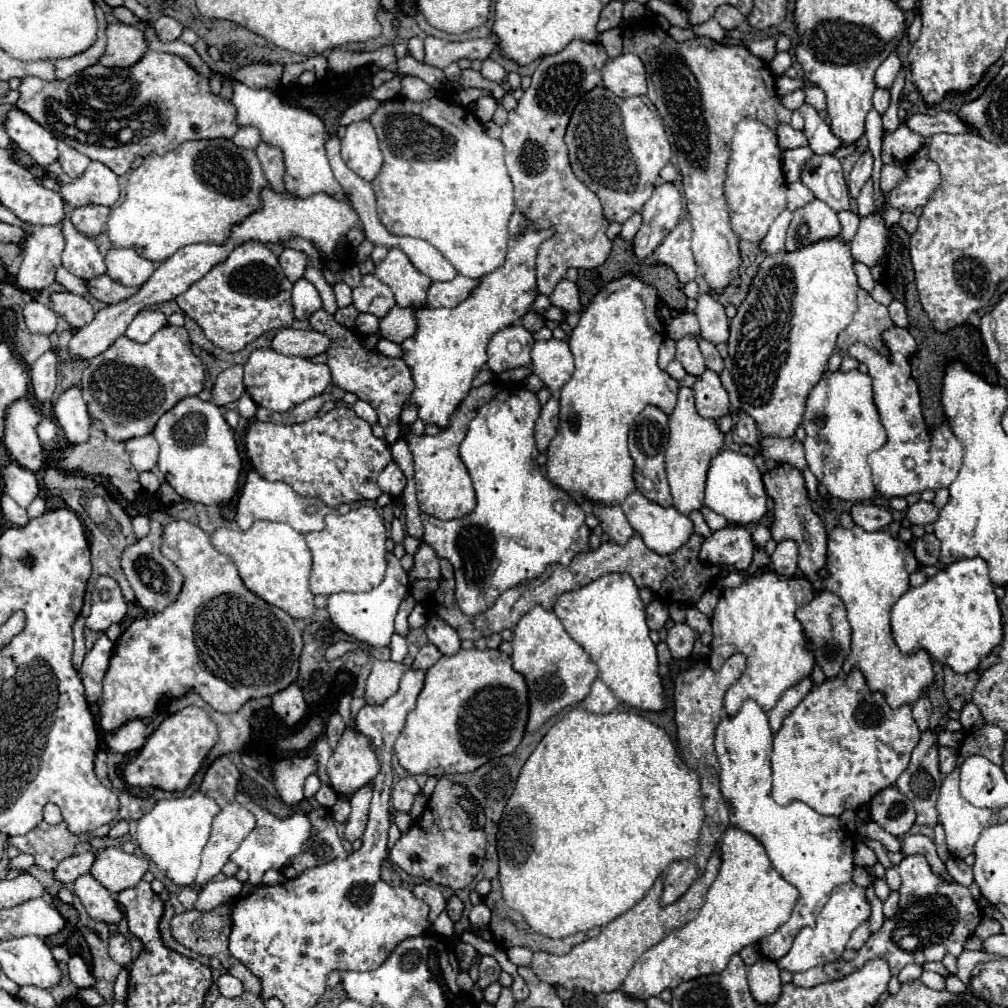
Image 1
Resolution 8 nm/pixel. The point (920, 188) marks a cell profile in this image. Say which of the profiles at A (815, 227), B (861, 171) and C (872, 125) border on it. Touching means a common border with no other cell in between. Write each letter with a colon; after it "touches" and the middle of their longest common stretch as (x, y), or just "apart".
A: apart
B: apart
C: apart

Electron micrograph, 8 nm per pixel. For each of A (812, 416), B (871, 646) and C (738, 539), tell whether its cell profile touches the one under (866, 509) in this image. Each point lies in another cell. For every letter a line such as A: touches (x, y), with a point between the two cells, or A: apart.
A: touches (862, 501)
B: touches (868, 530)
C: apart

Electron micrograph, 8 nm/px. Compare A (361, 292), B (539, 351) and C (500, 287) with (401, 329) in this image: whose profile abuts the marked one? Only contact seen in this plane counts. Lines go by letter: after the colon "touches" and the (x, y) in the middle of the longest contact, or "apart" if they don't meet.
A: touches (387, 311)
B: apart
C: touches (416, 327)

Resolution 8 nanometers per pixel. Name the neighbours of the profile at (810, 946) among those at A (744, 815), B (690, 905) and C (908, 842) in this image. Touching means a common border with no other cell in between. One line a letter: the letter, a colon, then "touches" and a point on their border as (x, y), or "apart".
A: touches (815, 919)
B: apart
C: apart

